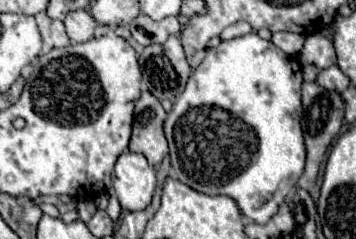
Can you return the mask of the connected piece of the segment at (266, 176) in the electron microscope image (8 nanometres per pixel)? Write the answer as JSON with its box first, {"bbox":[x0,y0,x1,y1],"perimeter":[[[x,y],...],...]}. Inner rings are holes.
{"bbox":[164,33,306,223],"perimeter":[[[256,33],[222,41],[218,47],[210,49],[190,75],[184,93],[174,103],[164,123],[172,169],[178,179],[206,195],[228,195],[238,203],[242,215],[256,223],[266,223],[304,171],[306,149],[300,127],[300,87],[300,63]]]}

